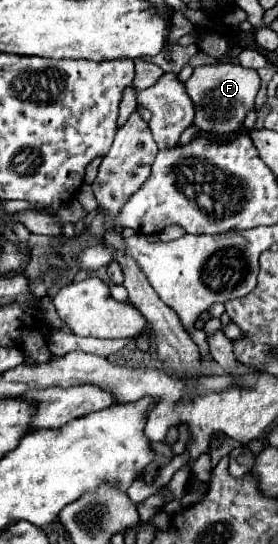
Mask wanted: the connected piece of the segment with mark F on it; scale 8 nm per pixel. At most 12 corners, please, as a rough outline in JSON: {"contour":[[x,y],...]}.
{"contour":[[195,67],[193,127],[229,139],[255,107],[255,69]]}

